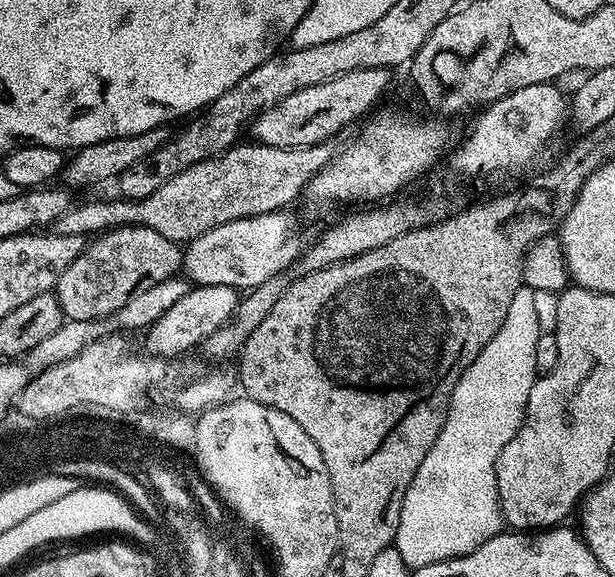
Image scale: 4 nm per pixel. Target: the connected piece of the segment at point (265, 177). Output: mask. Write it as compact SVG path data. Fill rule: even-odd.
M331 141L298 148L274 148L259 144L244 145L231 146L227 152L219 154L216 158L186 168L186 172L180 172L178 176L174 176L164 184L158 192L145 198L133 200L115 196L116 198L110 202L90 202L86 206L73 205L58 221L52 223L51 233L62 236L100 236L105 232L117 230L120 226L145 226L154 228L154 232L162 232L162 236L166 236L166 240L177 244L187 244L203 236L206 231L218 228L218 224L283 211L285 209L283 206L290 205L299 194L305 193L312 178L318 176L318 172L322 172L322 168L326 168L326 164L331 162L334 157Z

